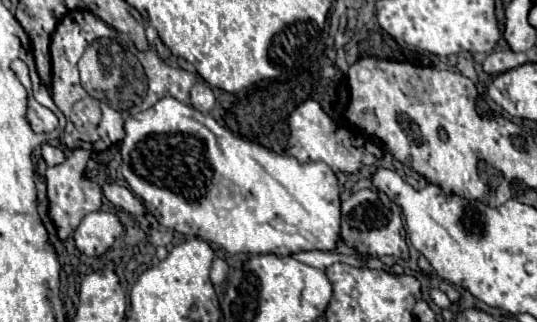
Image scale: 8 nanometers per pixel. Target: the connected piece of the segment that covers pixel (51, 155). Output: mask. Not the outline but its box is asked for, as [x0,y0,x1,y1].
[42,144,66,166]

